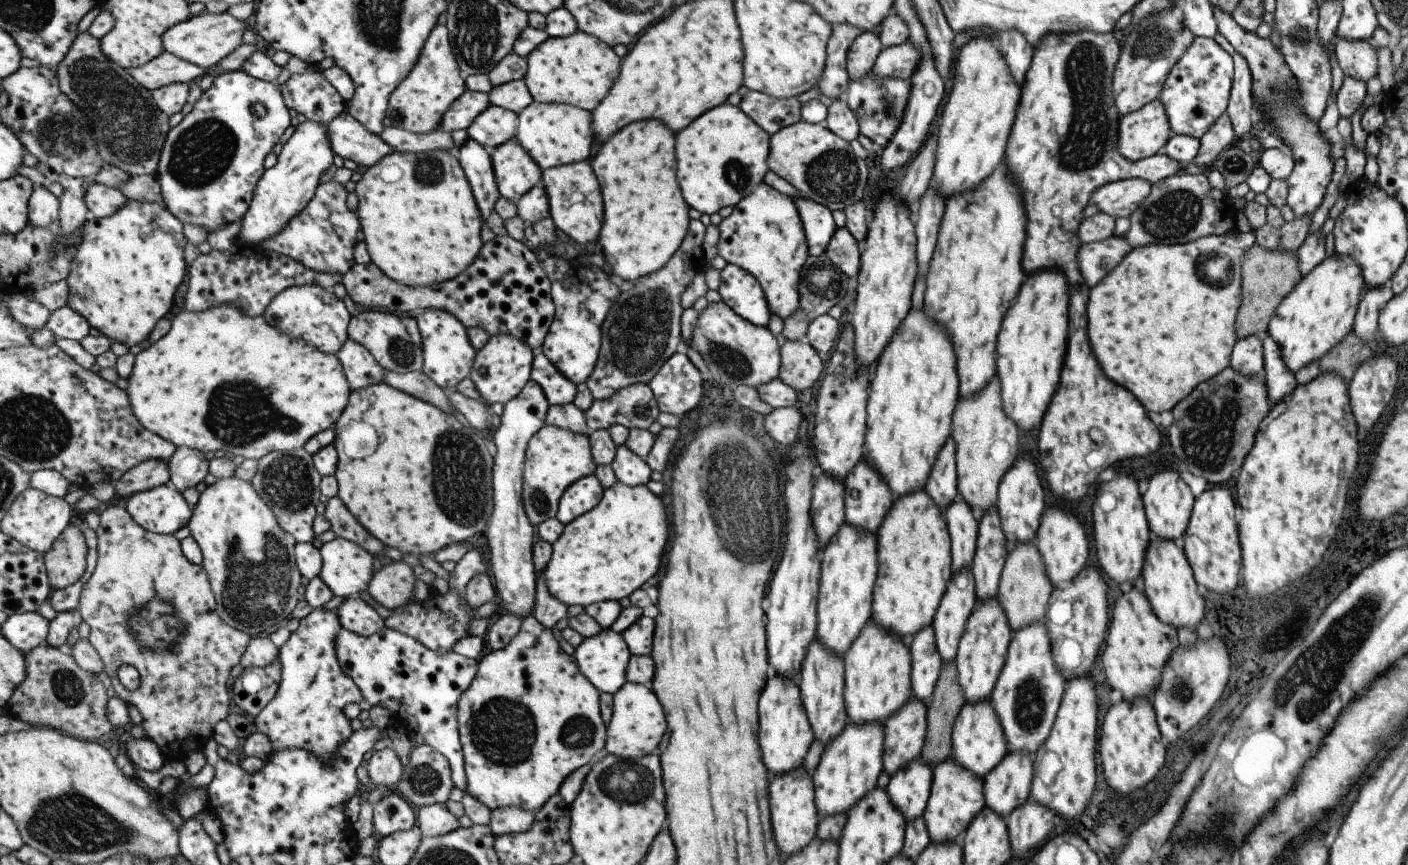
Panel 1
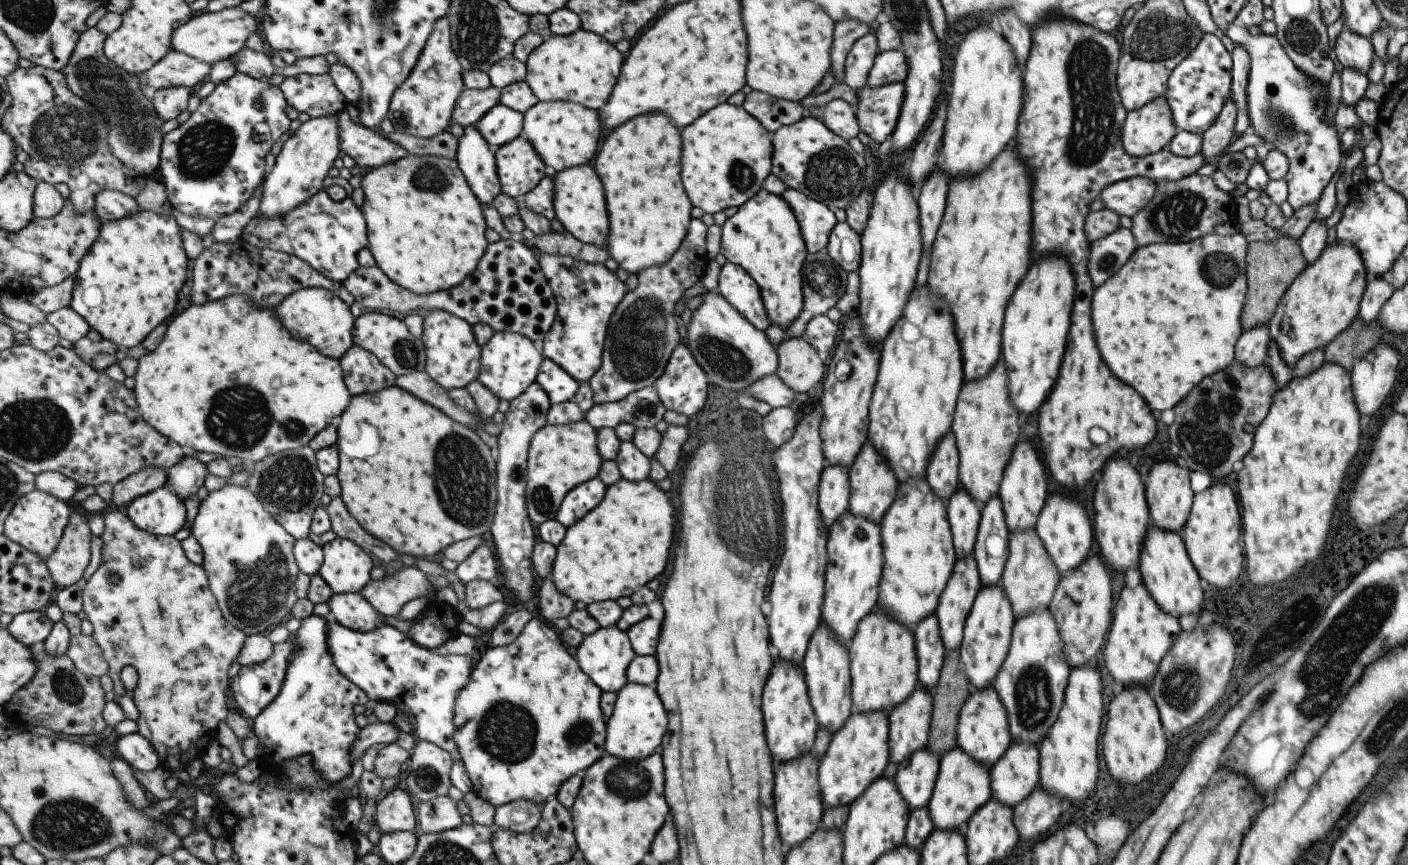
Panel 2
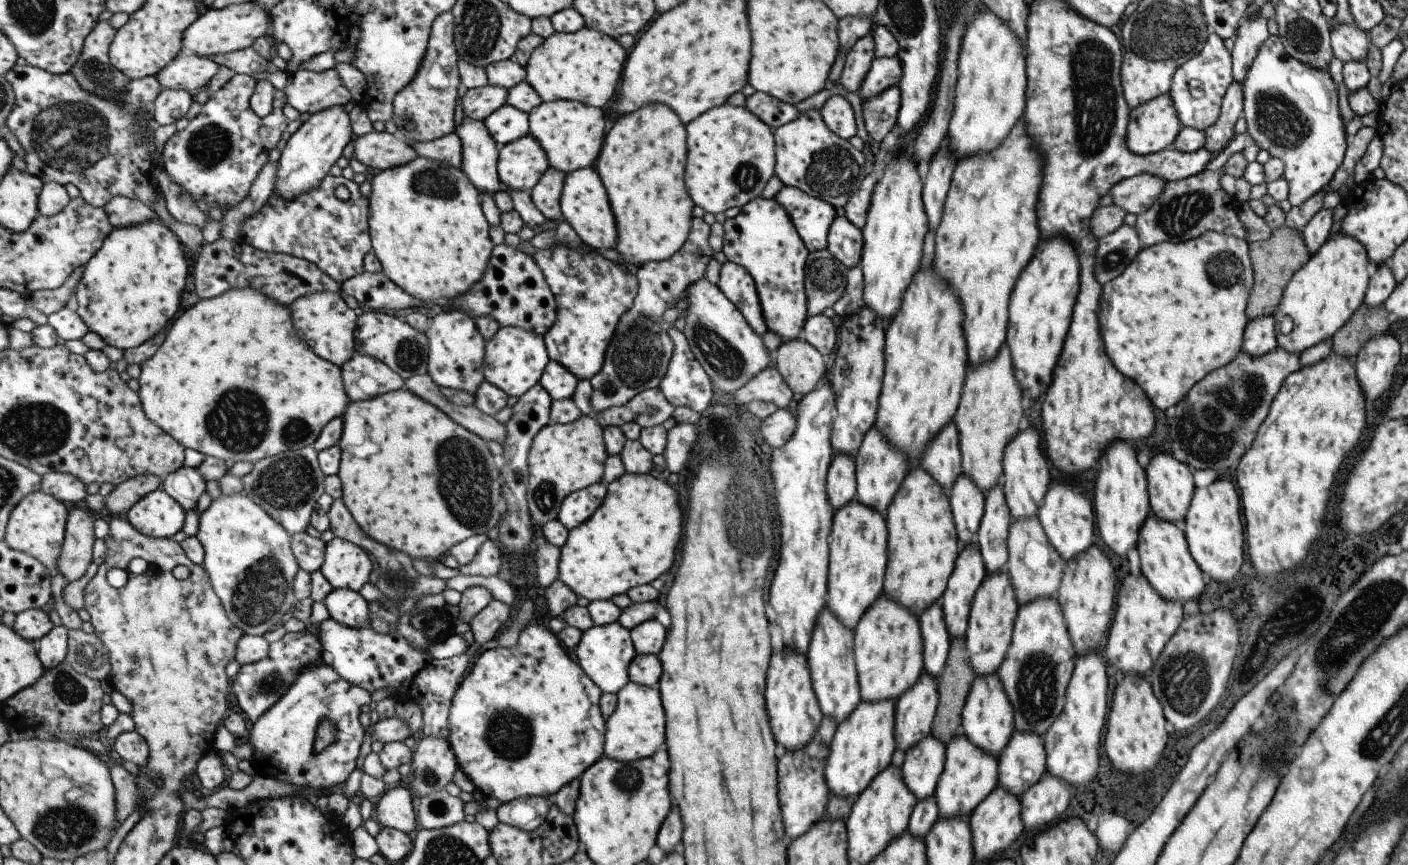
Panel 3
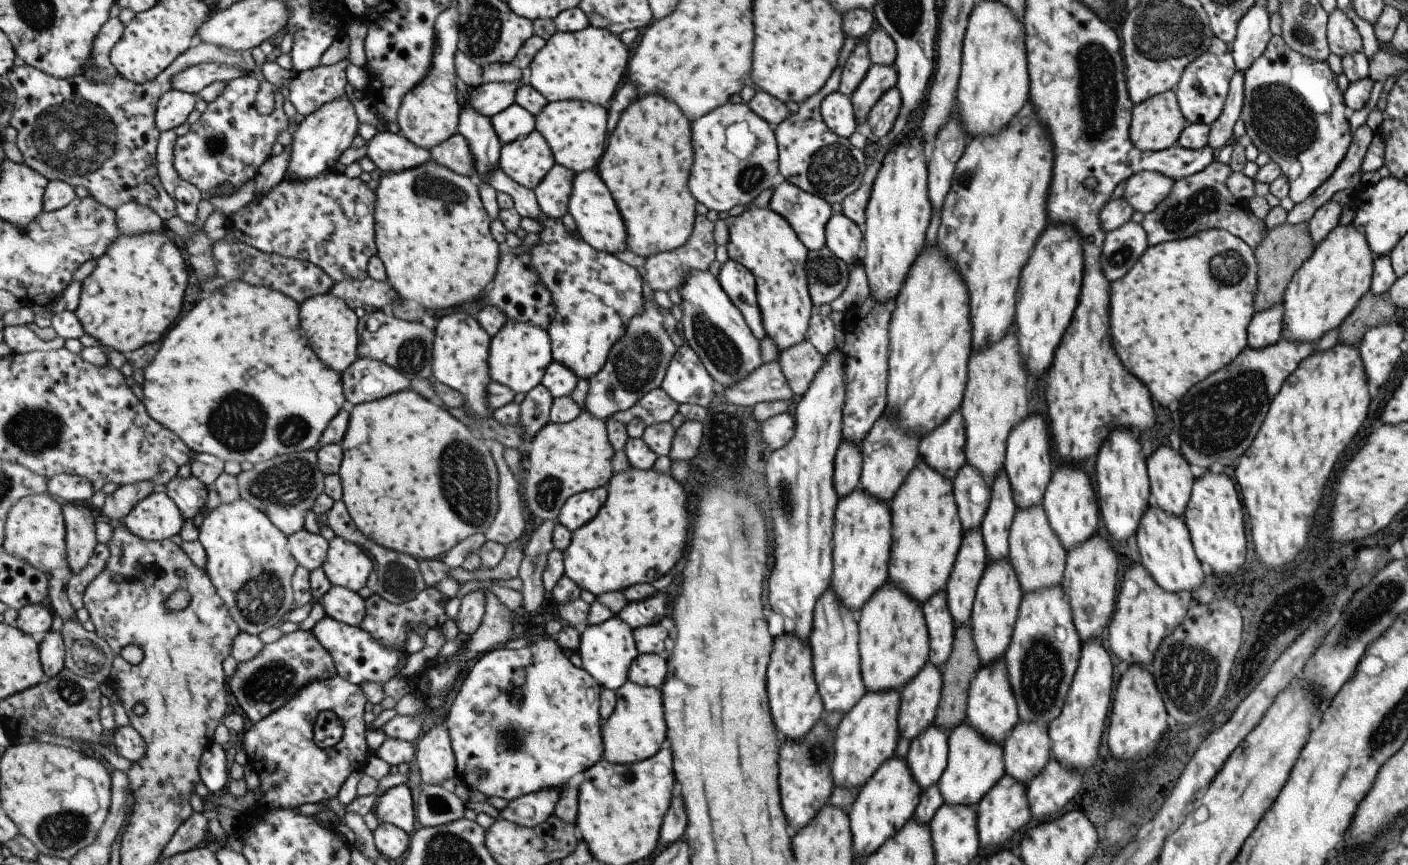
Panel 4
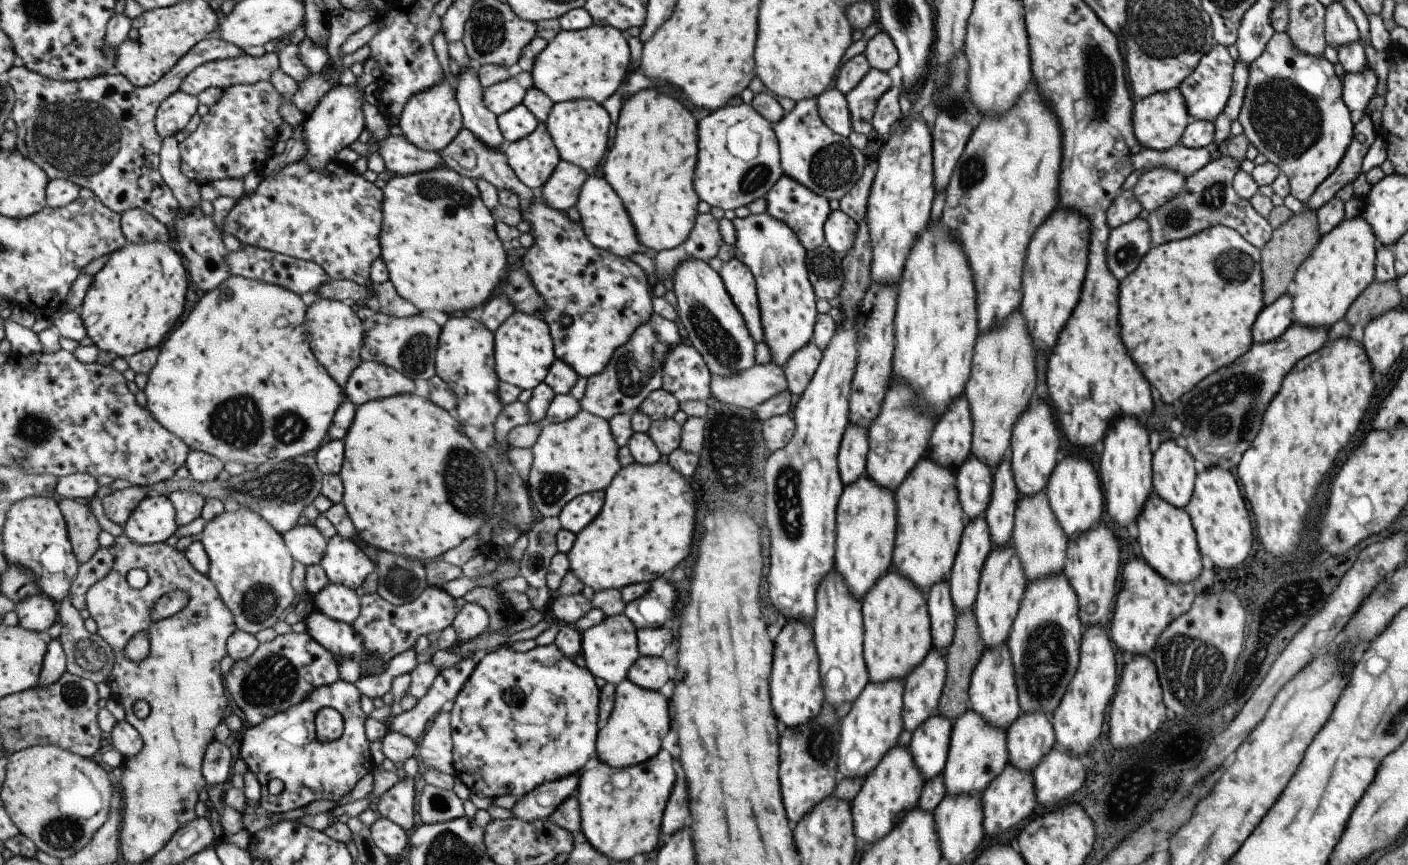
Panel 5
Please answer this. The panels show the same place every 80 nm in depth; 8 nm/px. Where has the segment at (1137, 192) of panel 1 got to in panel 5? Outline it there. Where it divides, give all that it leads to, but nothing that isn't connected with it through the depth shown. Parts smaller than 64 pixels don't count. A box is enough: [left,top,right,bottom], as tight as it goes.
[1133,168,1184,213]

